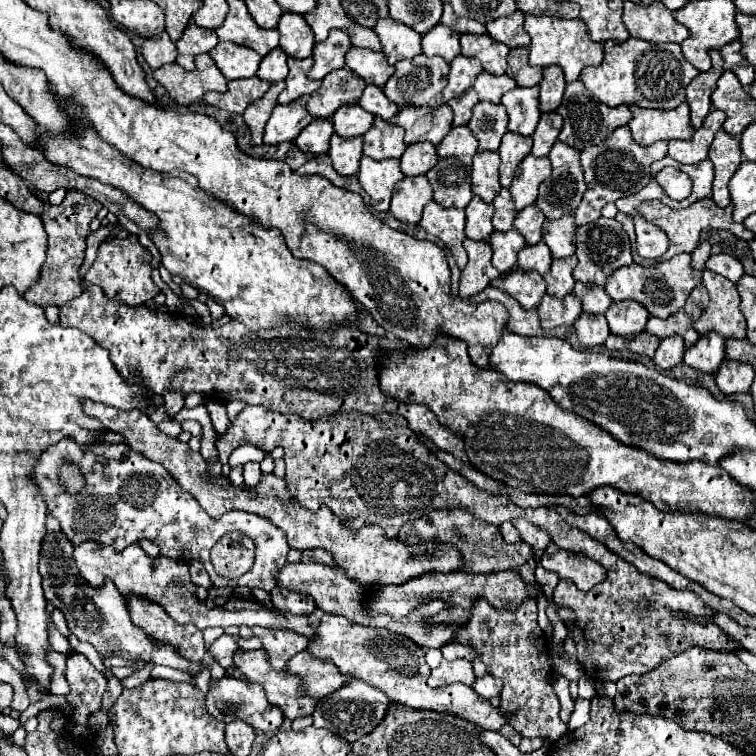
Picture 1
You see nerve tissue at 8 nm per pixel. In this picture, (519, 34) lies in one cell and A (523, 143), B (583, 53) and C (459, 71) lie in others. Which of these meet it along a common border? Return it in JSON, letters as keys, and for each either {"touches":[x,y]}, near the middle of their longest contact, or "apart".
{"A":"apart","B":{"touches":[527,31]},"C":"apart"}

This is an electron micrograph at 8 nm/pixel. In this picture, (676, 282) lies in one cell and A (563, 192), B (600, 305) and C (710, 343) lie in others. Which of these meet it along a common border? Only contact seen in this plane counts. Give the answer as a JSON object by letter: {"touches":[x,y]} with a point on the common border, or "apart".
{"A":"apart","B":{"touches":[608,294]},"C":"apart"}

